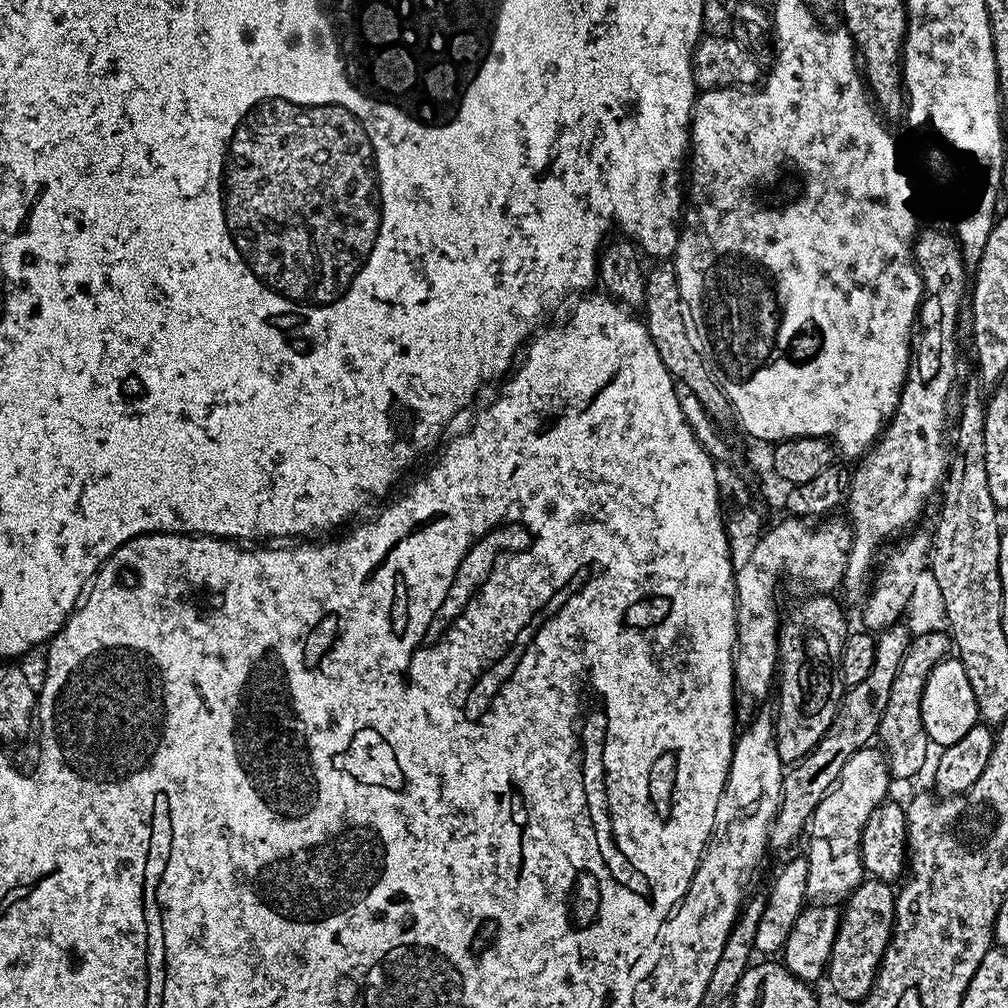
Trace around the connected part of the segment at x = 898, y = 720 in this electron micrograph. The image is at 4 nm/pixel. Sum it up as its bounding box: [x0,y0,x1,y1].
[879,631,950,780]

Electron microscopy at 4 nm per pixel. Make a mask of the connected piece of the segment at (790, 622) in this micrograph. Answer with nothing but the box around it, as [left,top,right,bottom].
[775,594,850,766]

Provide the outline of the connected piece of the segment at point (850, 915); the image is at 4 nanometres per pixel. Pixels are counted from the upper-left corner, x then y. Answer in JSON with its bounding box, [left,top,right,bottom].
[826,878,896,1002]

